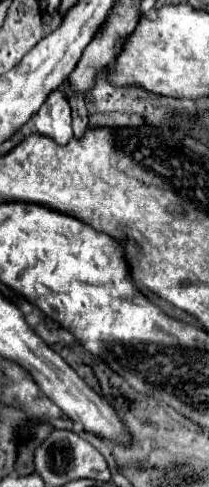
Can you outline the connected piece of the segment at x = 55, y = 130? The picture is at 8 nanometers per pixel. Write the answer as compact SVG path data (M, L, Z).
M53 90L31 120L39 134L53 138L57 144L67 144L73 138L71 108L61 90Z

